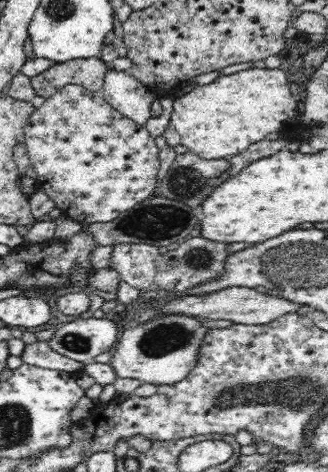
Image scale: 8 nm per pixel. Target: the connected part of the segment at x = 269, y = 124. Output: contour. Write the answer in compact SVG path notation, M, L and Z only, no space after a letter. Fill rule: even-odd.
M257 65L230 76L217 77L208 85L197 86L187 94L182 94L182 97L173 102L169 124L180 134L181 145L186 147L187 152L195 153L207 160L220 160L244 152L250 144L264 140L272 132L280 132L286 122L292 123L297 115L297 106L298 102L290 90L286 72L280 68L271 70Z

